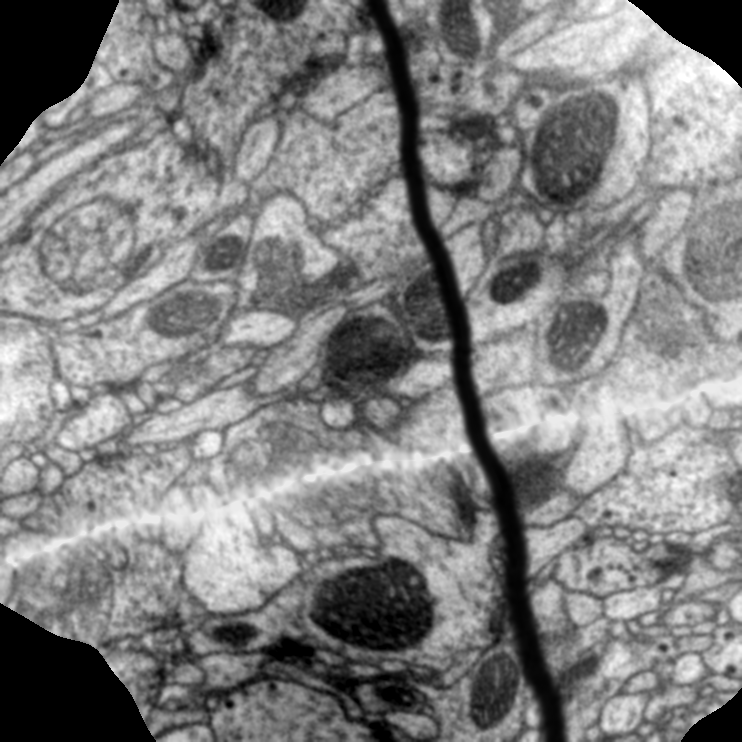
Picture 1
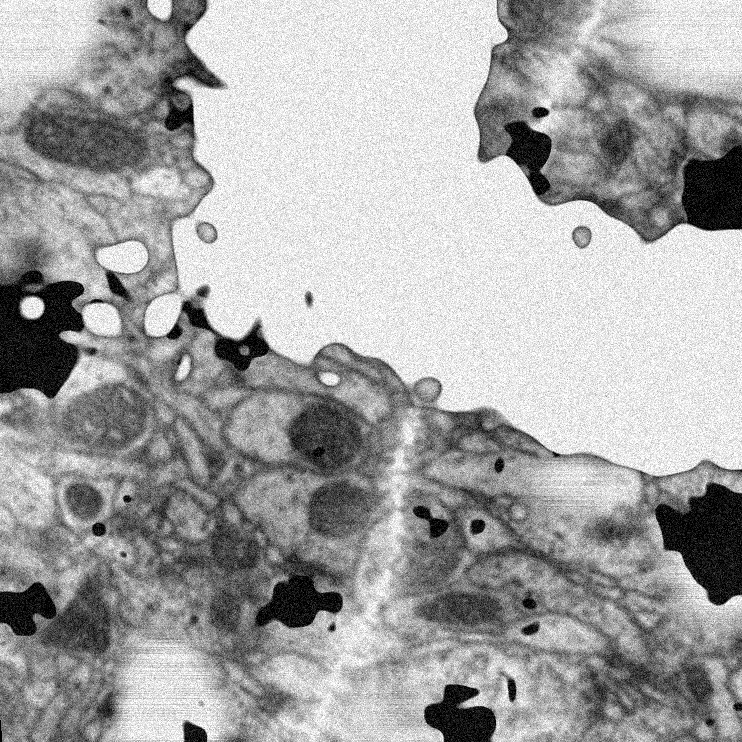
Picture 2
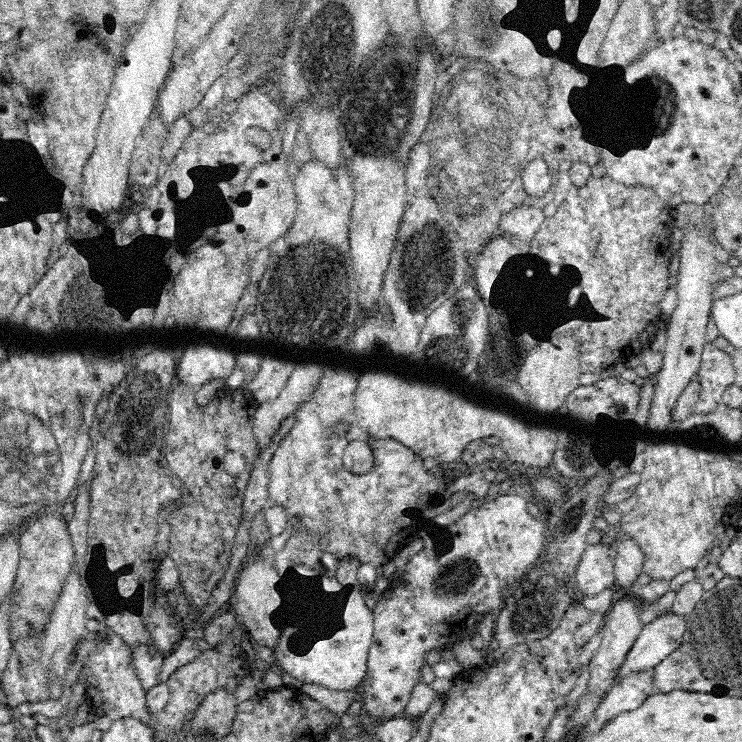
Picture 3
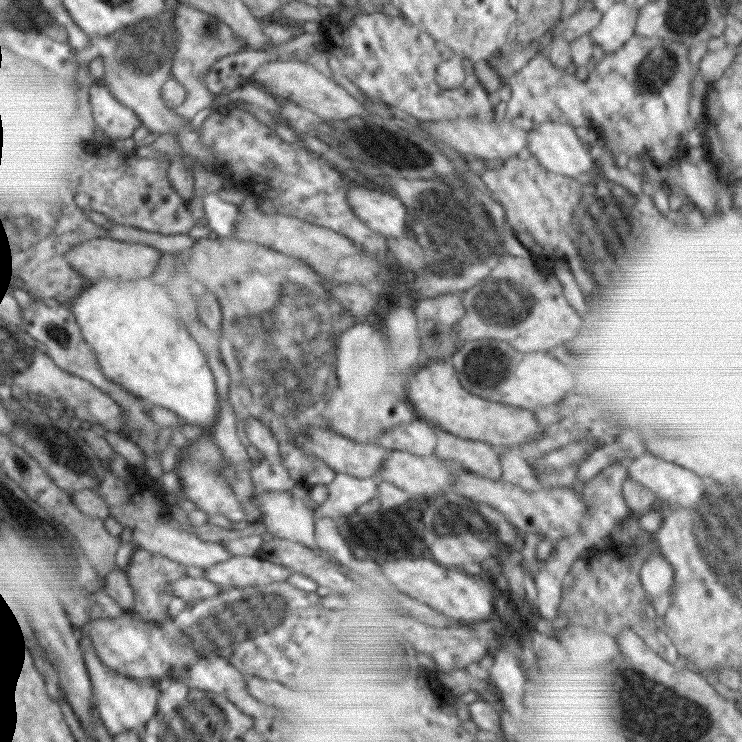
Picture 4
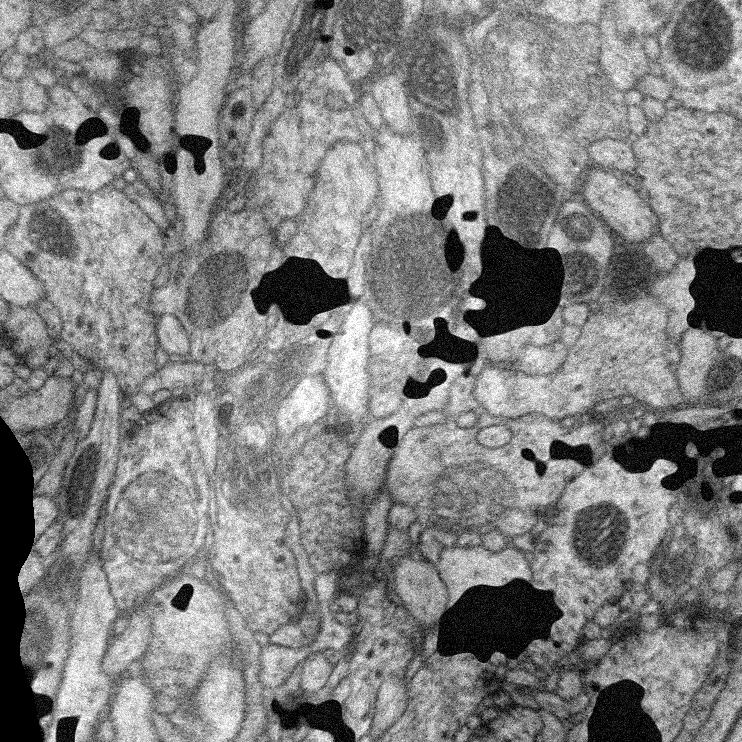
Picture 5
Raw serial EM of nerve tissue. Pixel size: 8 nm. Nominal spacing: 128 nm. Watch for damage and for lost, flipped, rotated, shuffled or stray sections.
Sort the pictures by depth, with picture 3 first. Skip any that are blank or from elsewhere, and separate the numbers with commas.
3, 5, 1, 2, 4

